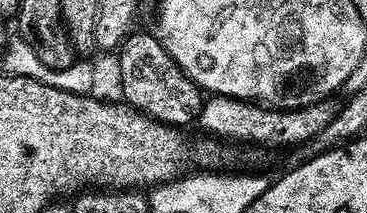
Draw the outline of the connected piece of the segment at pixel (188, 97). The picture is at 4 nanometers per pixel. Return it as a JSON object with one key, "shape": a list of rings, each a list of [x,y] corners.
{"shape":[[[133,32],[125,37],[123,45],[119,46],[120,53],[120,89],[124,92],[123,100],[137,113],[161,121],[164,125],[173,127],[185,127],[197,120],[204,109],[205,94],[200,86],[192,82],[188,76],[178,67],[178,63],[169,55],[168,49],[162,47],[162,43],[151,32]]]}

